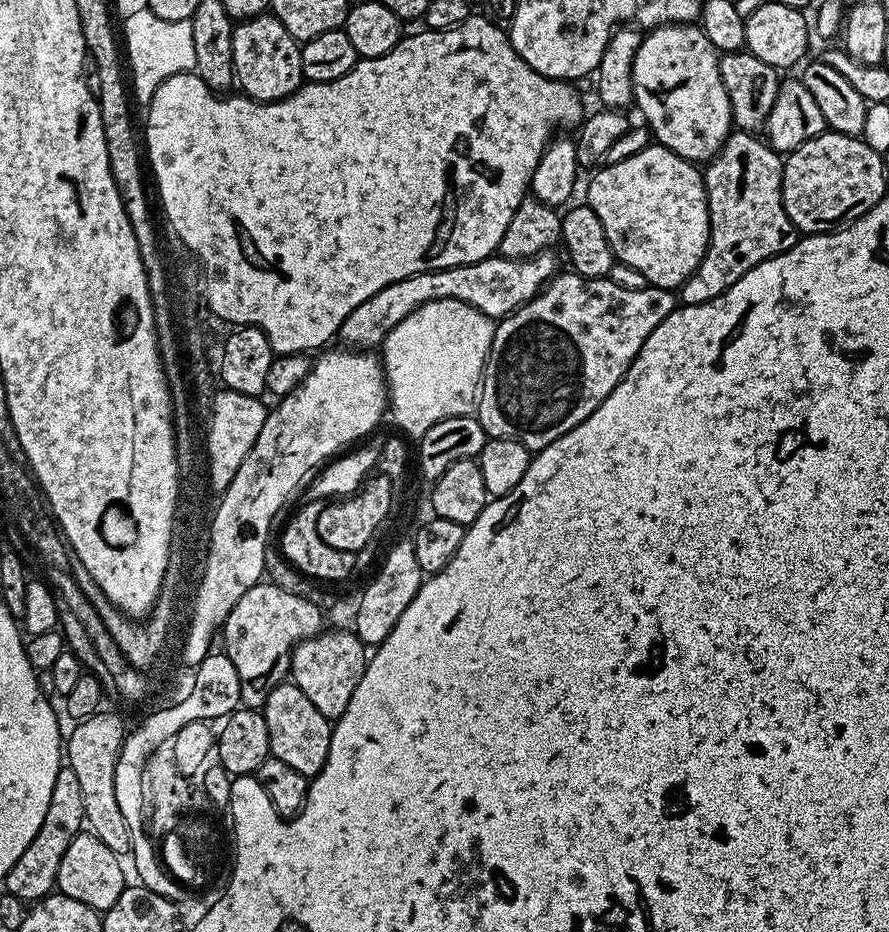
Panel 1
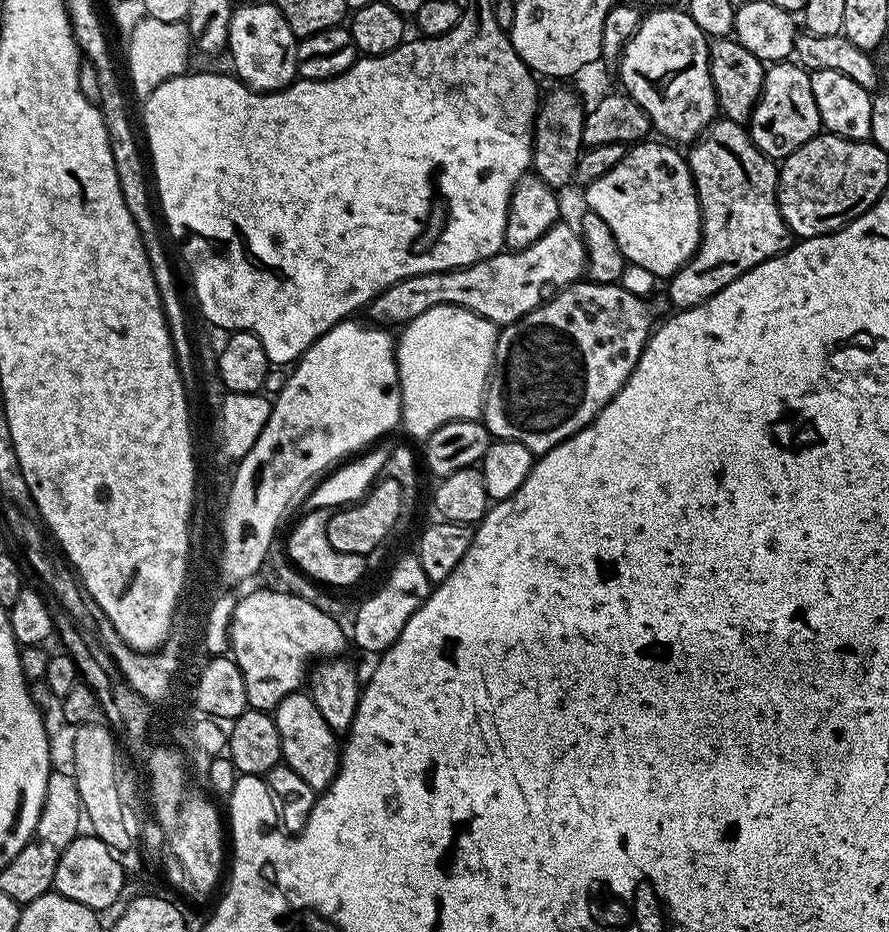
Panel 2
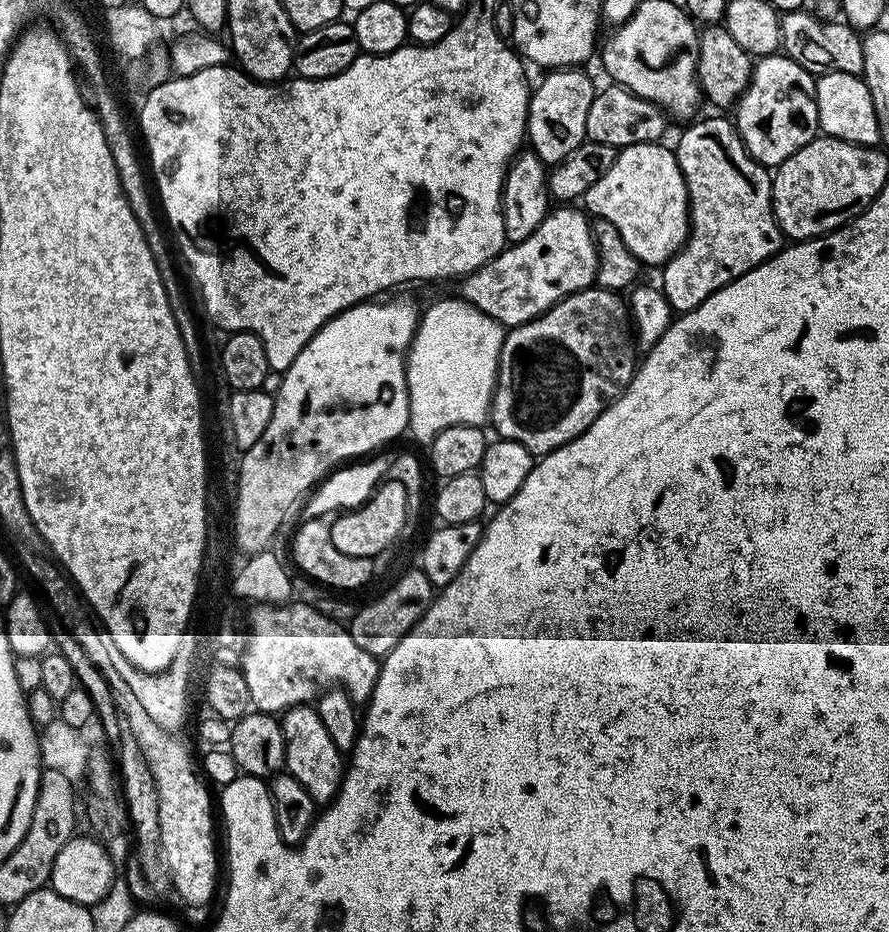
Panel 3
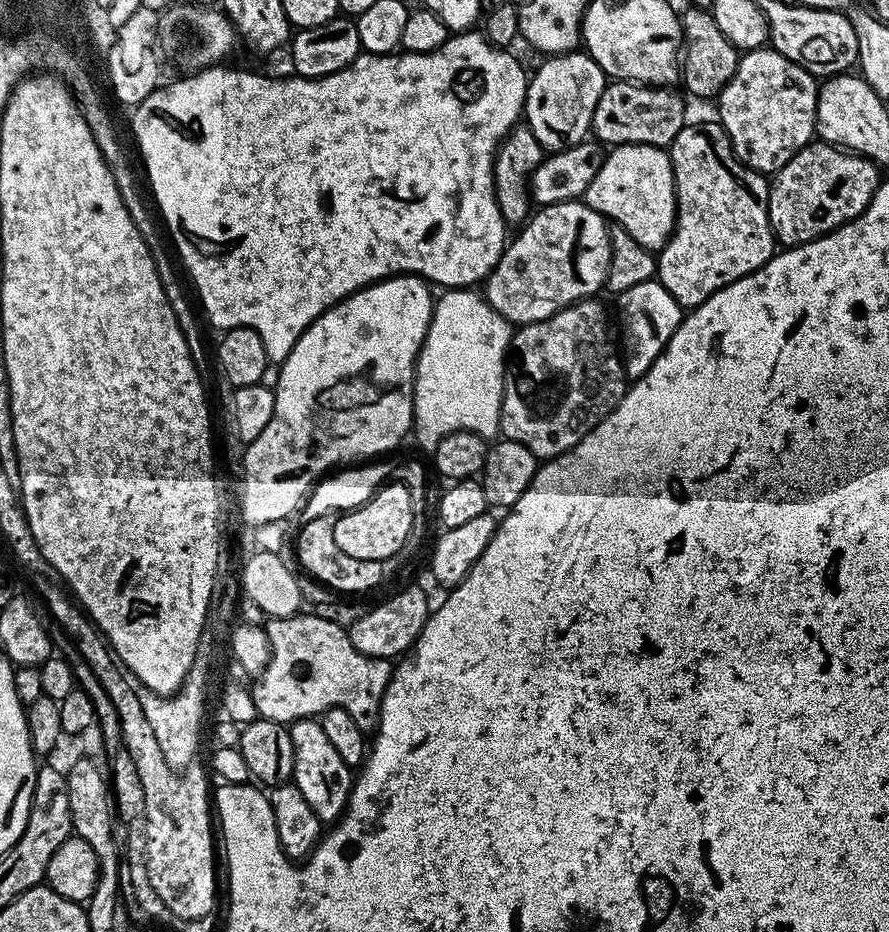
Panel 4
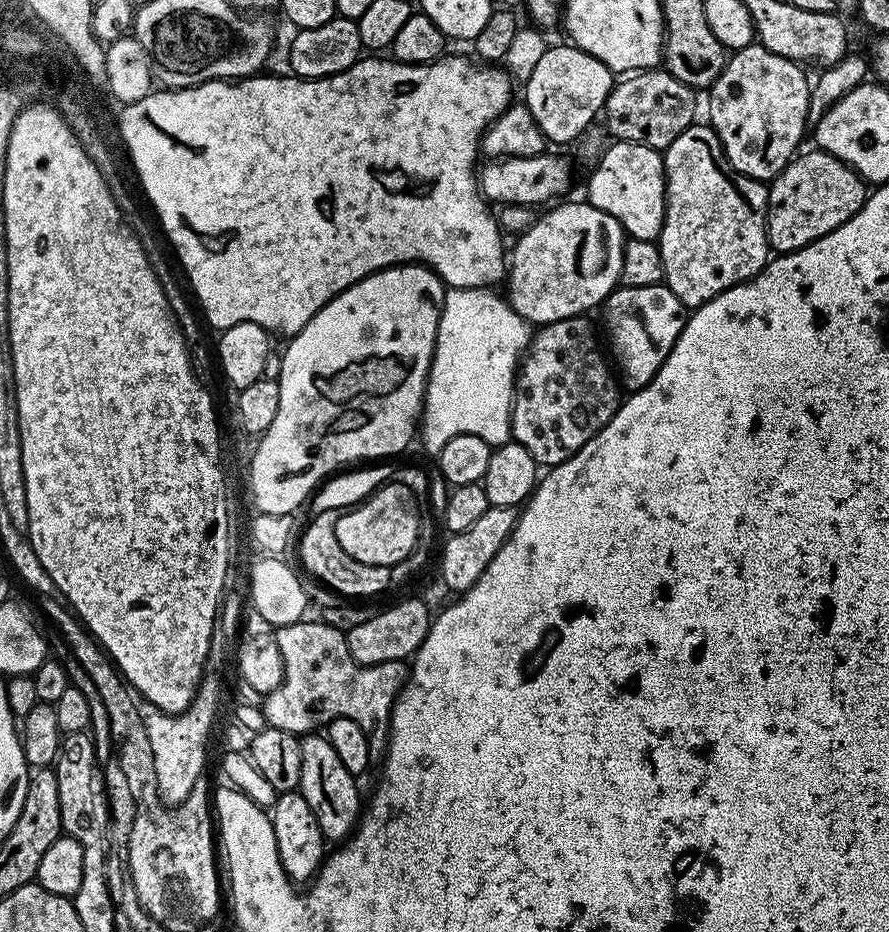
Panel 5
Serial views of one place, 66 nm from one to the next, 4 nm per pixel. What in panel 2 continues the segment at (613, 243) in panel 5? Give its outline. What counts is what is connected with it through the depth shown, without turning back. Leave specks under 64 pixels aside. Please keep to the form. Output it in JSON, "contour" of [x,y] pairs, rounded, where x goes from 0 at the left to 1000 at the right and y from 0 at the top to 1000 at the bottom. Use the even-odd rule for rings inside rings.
{"contour":[[[627,238],[605,260],[591,266],[564,268],[523,288],[466,294],[440,305],[413,327],[413,342],[423,350],[453,350],[488,328],[505,326],[529,333],[559,350],[583,345],[583,341],[611,326],[622,311],[646,305],[658,295],[657,261],[652,259],[652,250],[645,241],[642,245],[634,239]]]}

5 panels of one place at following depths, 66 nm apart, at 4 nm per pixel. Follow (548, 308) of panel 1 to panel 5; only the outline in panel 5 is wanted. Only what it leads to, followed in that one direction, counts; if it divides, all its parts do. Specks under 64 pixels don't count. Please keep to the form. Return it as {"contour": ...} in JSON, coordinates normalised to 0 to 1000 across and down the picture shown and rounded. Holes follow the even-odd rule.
{"contour":[[[660,338],[642,339],[611,349],[585,383],[580,420],[576,422],[575,471],[592,479],[604,499],[620,500],[641,491],[697,439],[699,413],[682,382],[679,387],[661,342]]]}

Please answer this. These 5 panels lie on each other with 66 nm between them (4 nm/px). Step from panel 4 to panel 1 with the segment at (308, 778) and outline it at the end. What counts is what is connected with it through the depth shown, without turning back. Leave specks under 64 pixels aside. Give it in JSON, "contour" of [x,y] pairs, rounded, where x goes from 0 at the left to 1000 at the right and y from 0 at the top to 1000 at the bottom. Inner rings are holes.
{"contour":[[[321,732],[304,740],[295,761],[299,770],[299,783],[304,783],[304,805],[306,810],[317,813],[317,818],[323,818],[325,822],[331,822],[335,830],[354,835],[367,822],[367,809],[371,809],[371,792],[373,791],[373,777],[362,766],[358,766],[358,758],[335,740],[335,736],[327,732]]]}

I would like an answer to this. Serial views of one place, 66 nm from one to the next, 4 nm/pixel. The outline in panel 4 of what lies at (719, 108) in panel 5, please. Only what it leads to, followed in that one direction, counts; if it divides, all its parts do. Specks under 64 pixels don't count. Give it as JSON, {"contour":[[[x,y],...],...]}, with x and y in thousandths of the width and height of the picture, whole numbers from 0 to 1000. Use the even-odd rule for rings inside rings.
{"contour":[[[861,49],[834,59],[826,84],[810,98],[808,131],[817,139],[826,165],[849,185],[870,187],[918,146],[919,83]]]}

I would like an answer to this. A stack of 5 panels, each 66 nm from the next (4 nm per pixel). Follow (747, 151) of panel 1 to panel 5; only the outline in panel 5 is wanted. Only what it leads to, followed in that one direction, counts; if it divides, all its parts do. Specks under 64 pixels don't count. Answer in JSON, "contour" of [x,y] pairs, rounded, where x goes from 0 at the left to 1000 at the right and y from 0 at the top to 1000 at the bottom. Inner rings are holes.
{"contour":[[[780,131],[775,137],[767,139],[758,152],[754,152],[751,159],[746,160],[747,170],[747,194],[749,195],[749,225],[747,226],[747,241],[740,254],[742,271],[745,273],[745,285],[747,286],[747,304],[753,311],[769,325],[771,332],[782,333],[801,322],[808,315],[812,315],[818,309],[823,309],[828,305],[834,305],[837,300],[844,300],[852,296],[859,284],[866,278],[866,265],[863,253],[863,225],[864,225],[864,203],[865,198],[857,193],[849,193],[821,178],[821,174],[814,164],[812,152],[808,144],[795,132]]]}

